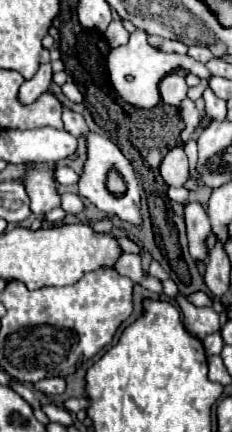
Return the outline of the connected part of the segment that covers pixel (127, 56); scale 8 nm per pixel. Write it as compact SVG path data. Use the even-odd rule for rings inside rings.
M135 31L127 45L113 49L109 53L107 67L109 67L111 83L113 83L115 91L119 93L119 97L123 97L127 103L131 103L135 107L145 107L145 109L151 109L161 101L159 83L173 69L183 69L183 71L187 71L191 75L197 75L199 79L211 79L211 73L207 73L207 67L203 63L199 63L199 61L195 61L195 59L191 59L187 55L163 53L163 51L153 49L147 43L147 33L145 31Z

